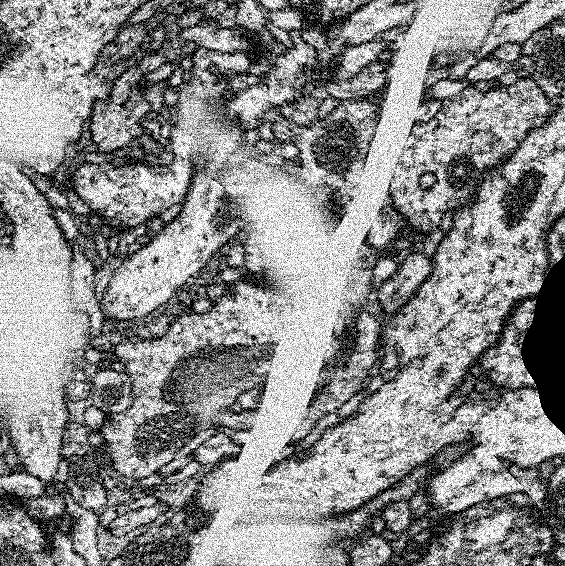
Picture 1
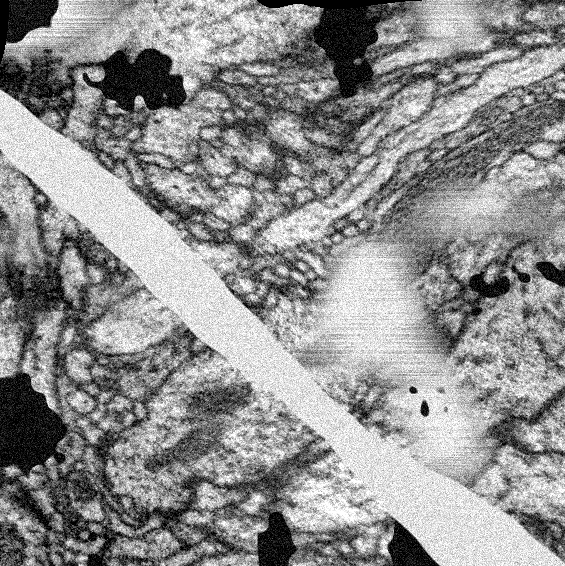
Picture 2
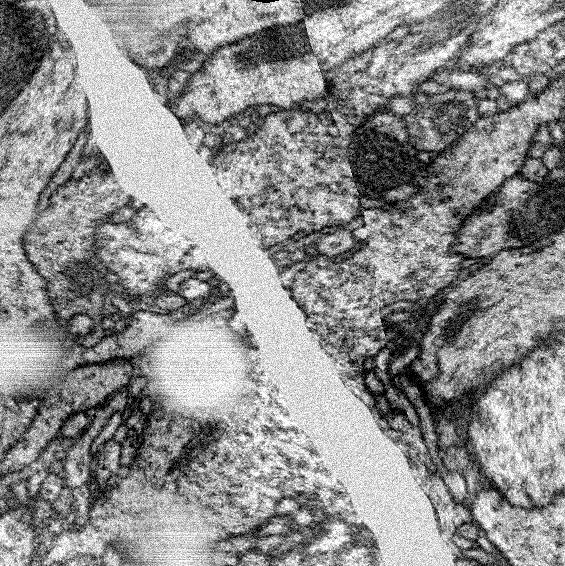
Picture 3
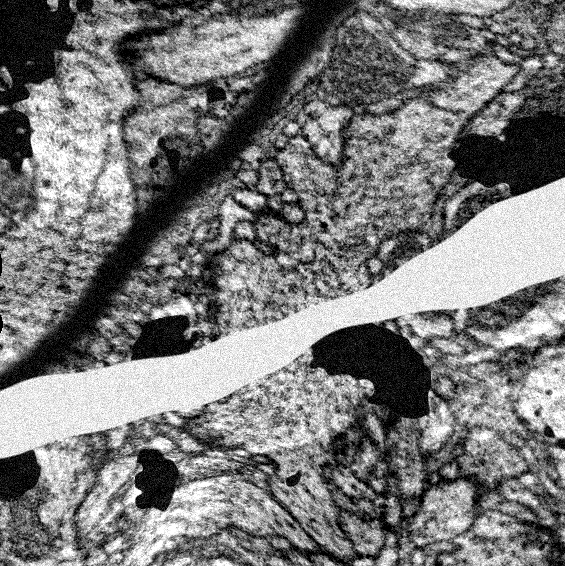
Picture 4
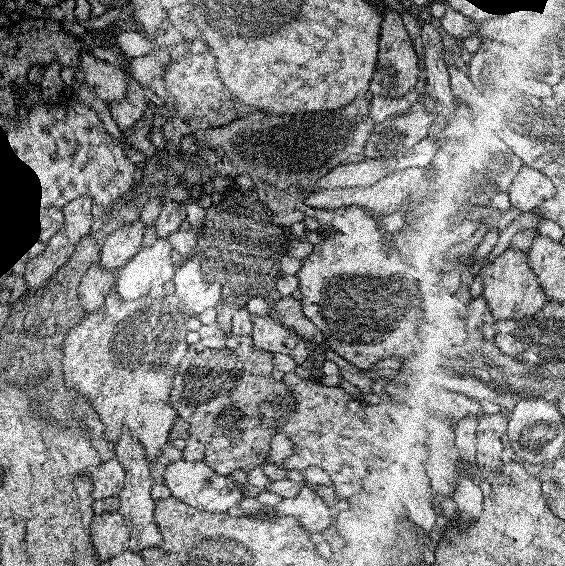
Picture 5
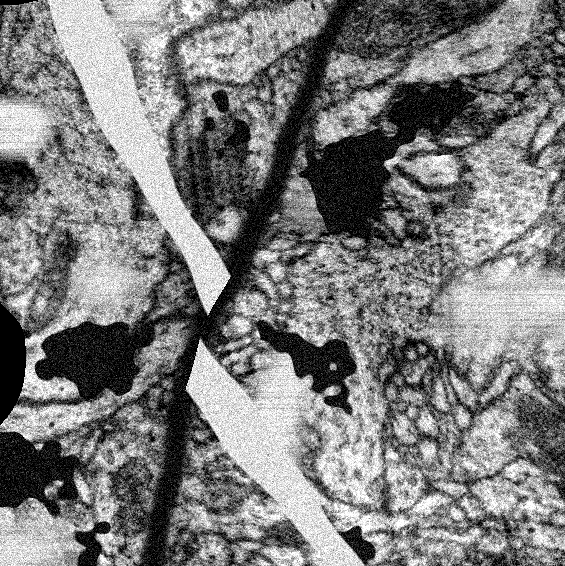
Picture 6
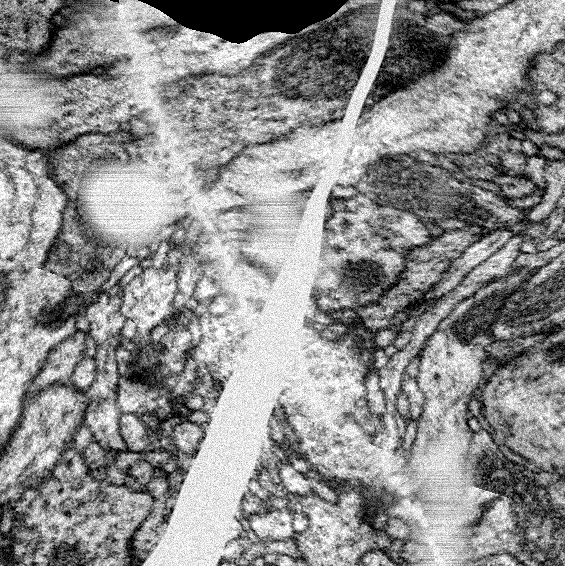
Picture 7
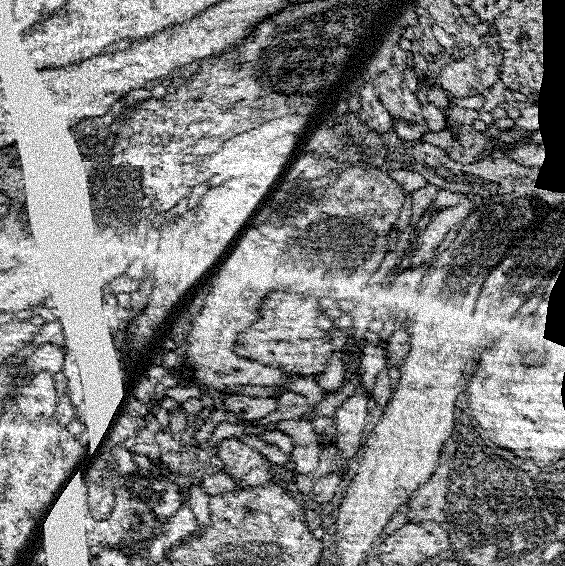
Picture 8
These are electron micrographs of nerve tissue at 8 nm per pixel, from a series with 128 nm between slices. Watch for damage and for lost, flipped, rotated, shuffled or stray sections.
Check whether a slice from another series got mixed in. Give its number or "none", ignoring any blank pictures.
5

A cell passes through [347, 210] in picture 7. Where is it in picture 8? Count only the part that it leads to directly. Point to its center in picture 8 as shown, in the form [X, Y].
[329, 245]

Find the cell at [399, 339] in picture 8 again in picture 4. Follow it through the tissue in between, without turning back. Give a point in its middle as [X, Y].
[436, 421]

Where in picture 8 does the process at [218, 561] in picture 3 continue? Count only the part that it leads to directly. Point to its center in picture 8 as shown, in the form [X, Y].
[326, 488]

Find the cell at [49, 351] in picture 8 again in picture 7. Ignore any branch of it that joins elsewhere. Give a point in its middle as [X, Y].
[82, 376]

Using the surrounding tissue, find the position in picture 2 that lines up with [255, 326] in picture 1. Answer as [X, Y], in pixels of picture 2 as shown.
[300, 333]

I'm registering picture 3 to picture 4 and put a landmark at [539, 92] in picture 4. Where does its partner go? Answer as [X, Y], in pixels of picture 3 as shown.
[547, 179]

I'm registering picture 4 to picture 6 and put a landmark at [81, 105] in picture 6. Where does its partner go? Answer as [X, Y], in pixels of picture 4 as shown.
[71, 85]

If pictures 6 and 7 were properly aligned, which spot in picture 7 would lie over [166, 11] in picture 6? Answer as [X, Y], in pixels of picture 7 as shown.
[18, 68]

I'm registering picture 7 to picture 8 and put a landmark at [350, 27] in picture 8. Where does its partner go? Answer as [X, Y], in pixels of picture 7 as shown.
[339, 41]

